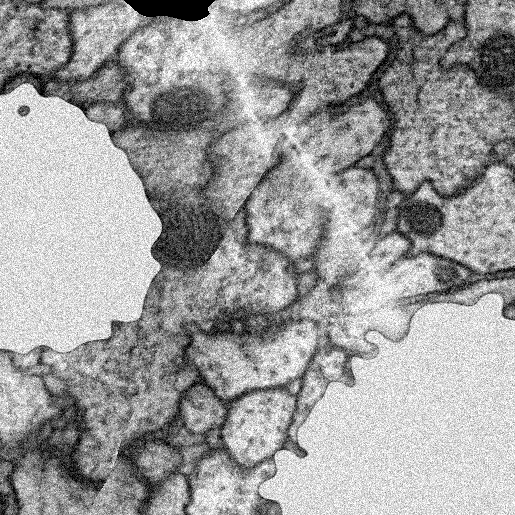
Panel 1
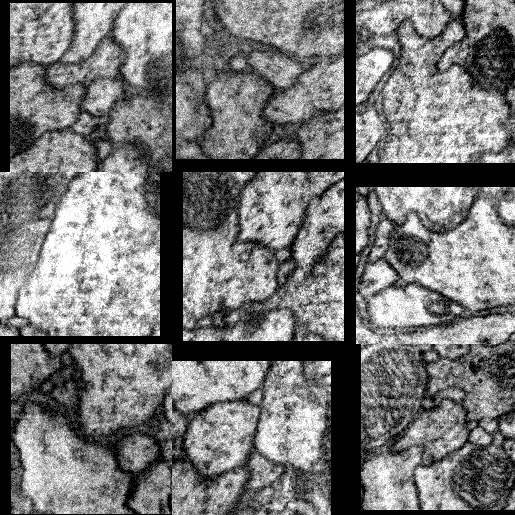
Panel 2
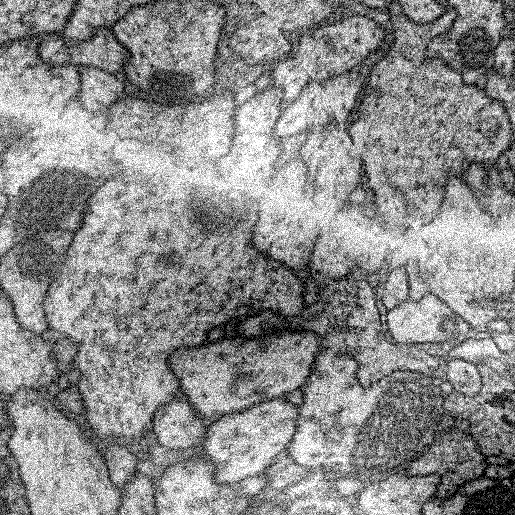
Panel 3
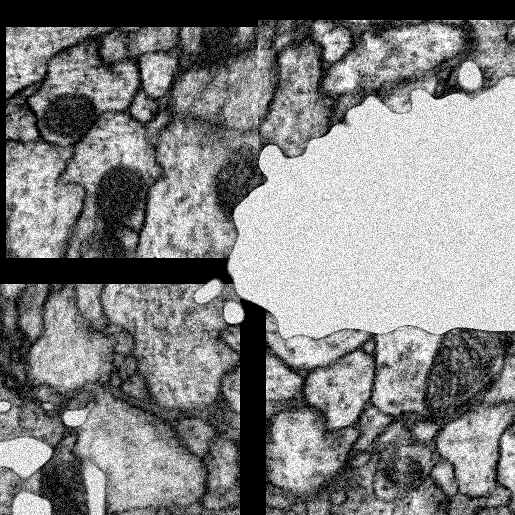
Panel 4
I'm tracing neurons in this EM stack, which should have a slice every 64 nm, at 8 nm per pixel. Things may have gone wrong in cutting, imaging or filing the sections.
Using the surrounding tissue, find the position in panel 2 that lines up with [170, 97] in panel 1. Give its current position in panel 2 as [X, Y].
[159, 65]

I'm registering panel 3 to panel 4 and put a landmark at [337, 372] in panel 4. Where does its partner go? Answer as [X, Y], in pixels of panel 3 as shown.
[250, 421]

